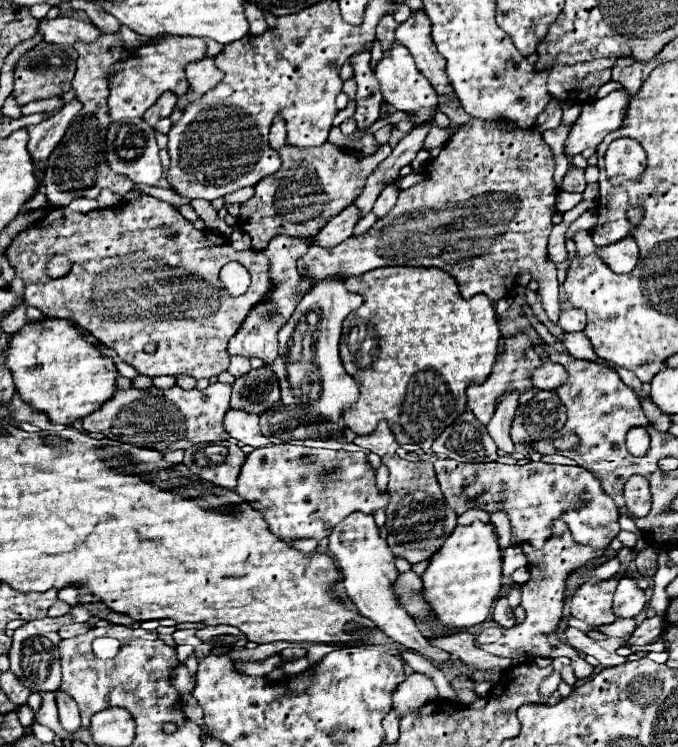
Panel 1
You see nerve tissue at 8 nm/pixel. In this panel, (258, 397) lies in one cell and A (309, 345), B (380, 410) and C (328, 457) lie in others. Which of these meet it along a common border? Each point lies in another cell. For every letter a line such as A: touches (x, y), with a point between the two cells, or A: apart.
A: touches (278, 381)
B: apart
C: apart

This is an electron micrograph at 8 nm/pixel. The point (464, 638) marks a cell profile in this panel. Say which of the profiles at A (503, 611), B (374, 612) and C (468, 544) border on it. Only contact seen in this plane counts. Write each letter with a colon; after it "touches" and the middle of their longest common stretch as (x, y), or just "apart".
A: apart
B: touches (439, 648)
C: touches (457, 631)

